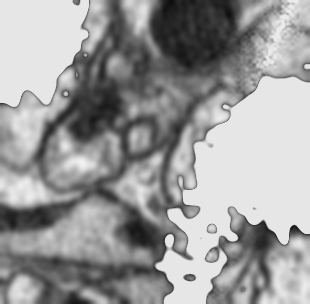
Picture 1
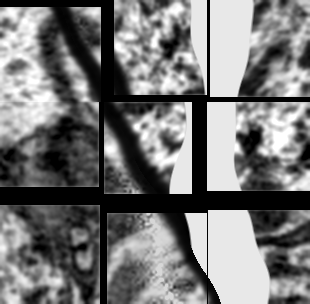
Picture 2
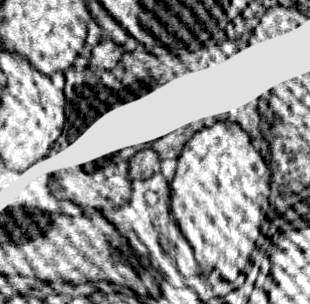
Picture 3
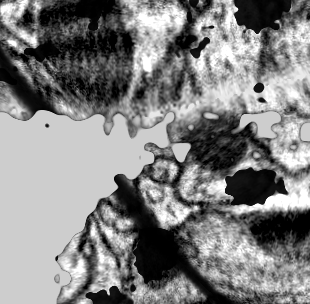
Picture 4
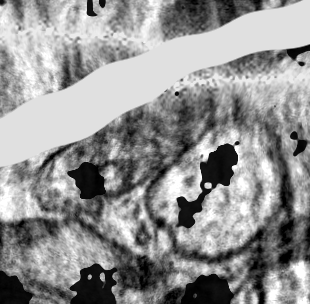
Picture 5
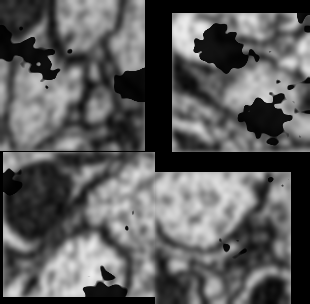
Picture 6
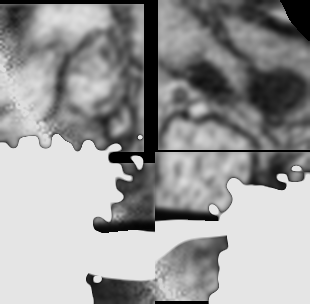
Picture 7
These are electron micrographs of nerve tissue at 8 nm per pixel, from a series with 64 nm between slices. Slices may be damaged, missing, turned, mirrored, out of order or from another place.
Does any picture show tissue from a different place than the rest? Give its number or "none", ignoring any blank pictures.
2

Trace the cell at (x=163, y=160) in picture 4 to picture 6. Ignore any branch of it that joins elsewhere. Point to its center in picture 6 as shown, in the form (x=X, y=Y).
(x=290, y=18)

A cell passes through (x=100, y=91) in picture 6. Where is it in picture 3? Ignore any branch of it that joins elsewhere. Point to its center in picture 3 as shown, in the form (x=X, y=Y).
(x=105, y=56)

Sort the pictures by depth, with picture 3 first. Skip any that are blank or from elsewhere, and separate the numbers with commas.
3, 4, 1, 5, 7, 6

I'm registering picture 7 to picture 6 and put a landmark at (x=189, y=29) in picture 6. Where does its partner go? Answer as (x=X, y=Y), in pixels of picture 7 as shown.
(x=58, y=31)

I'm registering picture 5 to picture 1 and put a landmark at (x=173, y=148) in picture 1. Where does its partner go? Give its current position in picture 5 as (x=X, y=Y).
(x=157, y=181)

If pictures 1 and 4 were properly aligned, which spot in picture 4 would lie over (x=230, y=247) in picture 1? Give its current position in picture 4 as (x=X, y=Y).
(x=108, y=208)

